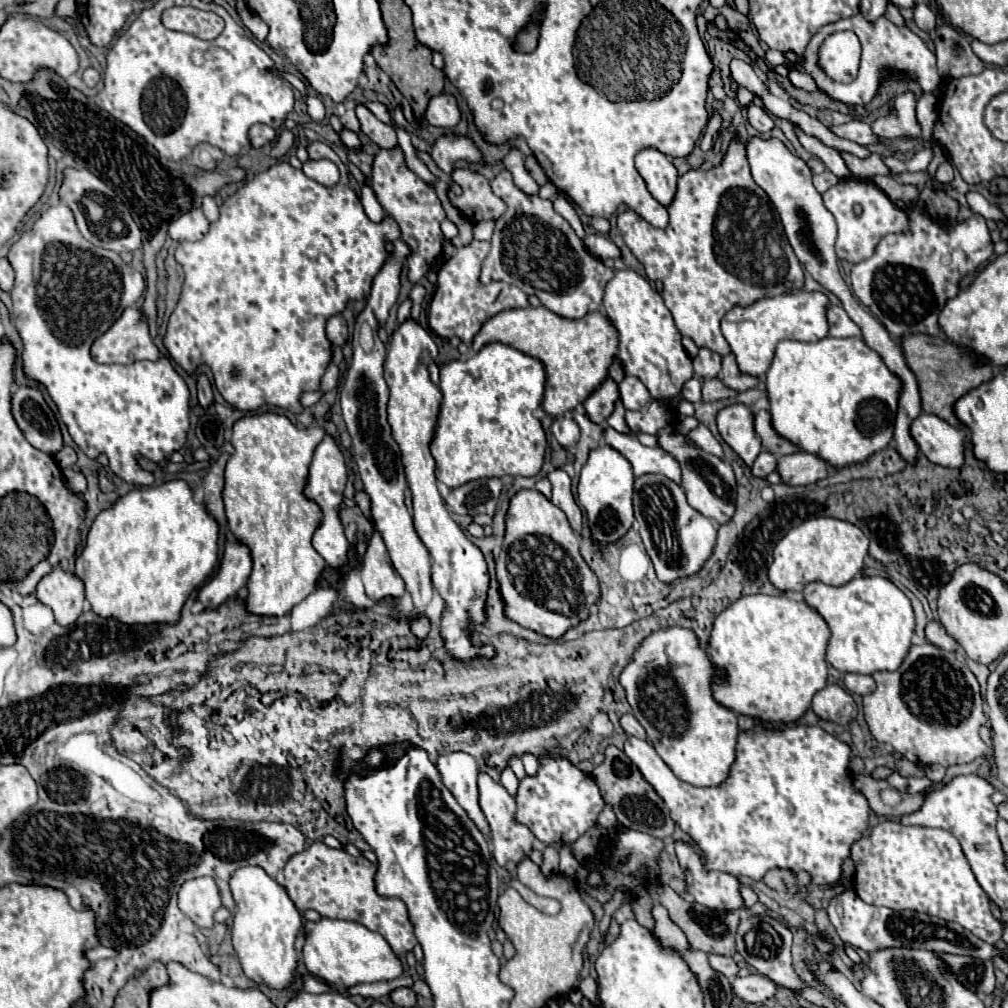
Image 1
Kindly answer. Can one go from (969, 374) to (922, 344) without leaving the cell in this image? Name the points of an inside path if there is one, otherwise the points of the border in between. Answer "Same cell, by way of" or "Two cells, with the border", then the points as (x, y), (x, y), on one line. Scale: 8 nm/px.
Same cell, by way of (945, 359)

